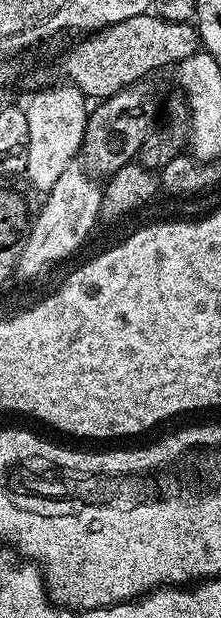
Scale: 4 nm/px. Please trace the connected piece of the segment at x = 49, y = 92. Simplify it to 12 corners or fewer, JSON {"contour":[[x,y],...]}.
{"contour":[[74,85],[23,105],[30,183],[48,191],[81,152],[89,118]]}

